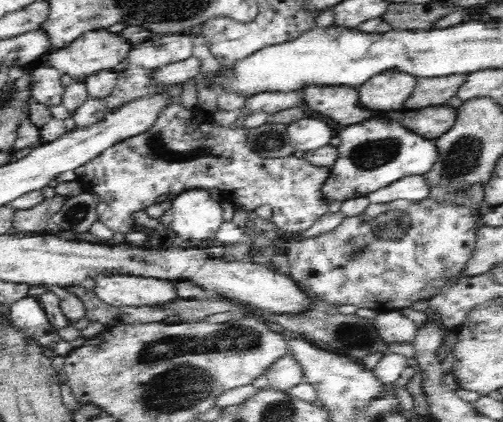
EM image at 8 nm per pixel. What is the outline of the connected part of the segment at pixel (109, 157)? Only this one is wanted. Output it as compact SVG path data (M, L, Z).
M129 64L122 71L117 72L117 80L115 88L111 91L111 95L103 100L92 100L87 98L85 104L81 104L75 112L76 126L83 128L88 124L98 121L105 113L111 112L119 105L127 104L127 101L135 100L135 97L145 96L149 93L165 92L173 95L173 104L159 116L159 120L155 122L155 126L135 138L129 138L121 144L115 144L113 148L105 150L101 156L97 156L95 160L91 160L85 164L85 171L82 181L86 185L86 190L93 193L97 197L96 220L101 220L109 230L124 234L129 237L134 232L146 234L147 238L155 236L154 230L147 226L140 226L135 222L135 214L137 212L145 212L149 206L157 204L157 198L166 194L177 195L187 189L211 190L217 188L228 198L228 200L236 206L241 206L247 210L255 210L259 206L269 206L271 208L271 222L277 228L289 232L299 232L308 229L315 224L323 214L328 212L329 204L322 202L322 194L320 194L320 186L328 177L329 168L319 168L312 164L307 164L306 160L294 155L285 156L285 158L263 158L259 154L253 152L246 142L244 135L247 128L230 128L217 126L210 115L202 112L196 107L186 108L181 103L181 94L183 84L177 86L167 86L167 88L157 88L150 80L151 70L137 67Z

